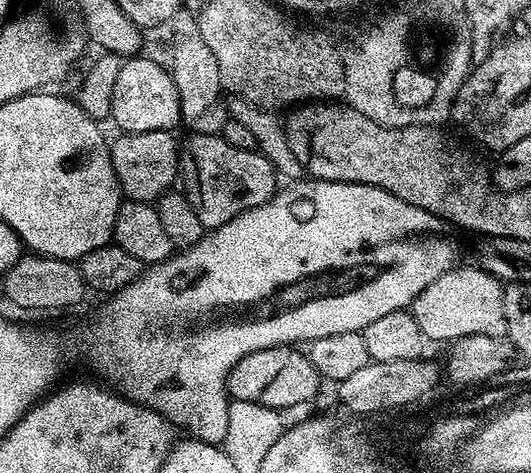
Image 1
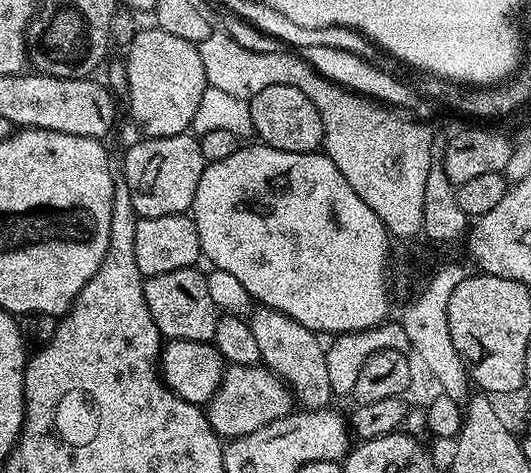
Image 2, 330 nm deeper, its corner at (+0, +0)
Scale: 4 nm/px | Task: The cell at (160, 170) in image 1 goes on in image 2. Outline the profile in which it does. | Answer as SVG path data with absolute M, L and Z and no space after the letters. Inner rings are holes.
M183 134L138 140L125 154L122 169L126 186L130 186L130 202L134 202L137 217L162 218L187 213L206 167L199 139L192 134Z

